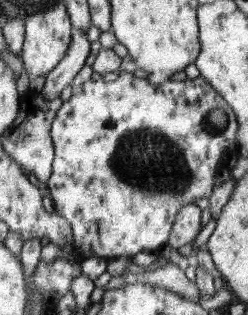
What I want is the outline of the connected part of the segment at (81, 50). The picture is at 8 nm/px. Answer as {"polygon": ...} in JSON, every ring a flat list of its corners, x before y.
{"polygon":[[78,29,73,34,73,44,64,59,53,68,45,77,45,85,40,88,44,100,50,100,70,85,74,76,84,68,87,58,91,53,91,42,85,30]]}

